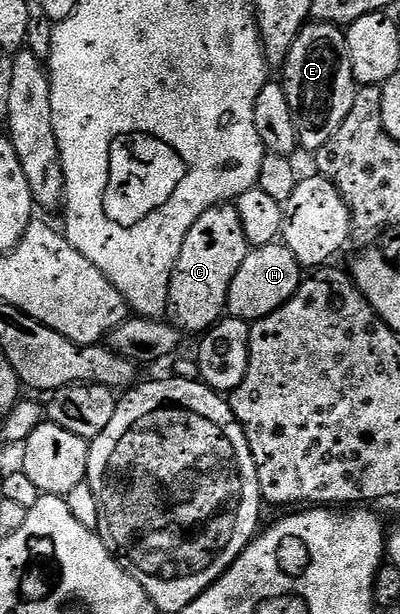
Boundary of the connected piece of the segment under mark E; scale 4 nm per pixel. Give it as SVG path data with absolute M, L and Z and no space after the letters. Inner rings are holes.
M312 21L304 26L289 52L287 64L282 67L281 74L284 78L282 81L285 83L287 99L295 114L295 124L299 127L300 147L304 151L307 149L308 152L320 150L325 144L329 144L329 140L333 140L333 136L337 136L337 128L345 124L345 116L349 116L349 112L353 110L357 83L347 47L346 33L332 22Z

